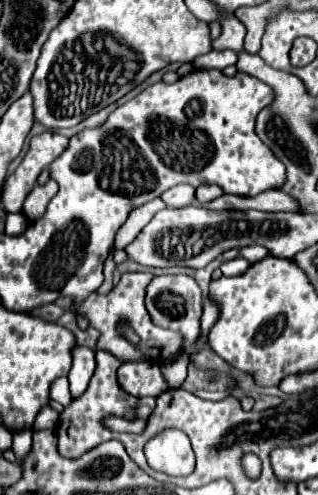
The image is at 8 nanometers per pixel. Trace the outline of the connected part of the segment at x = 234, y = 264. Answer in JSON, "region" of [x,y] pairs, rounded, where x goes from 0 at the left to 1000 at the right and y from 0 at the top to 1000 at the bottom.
{"region":[[[745,517],[739,525],[701,529],[701,533],[695,533],[695,549],[701,549],[701,558],[752,558],[752,554],[764,554],[783,537],[789,537],[783,525]]]}

